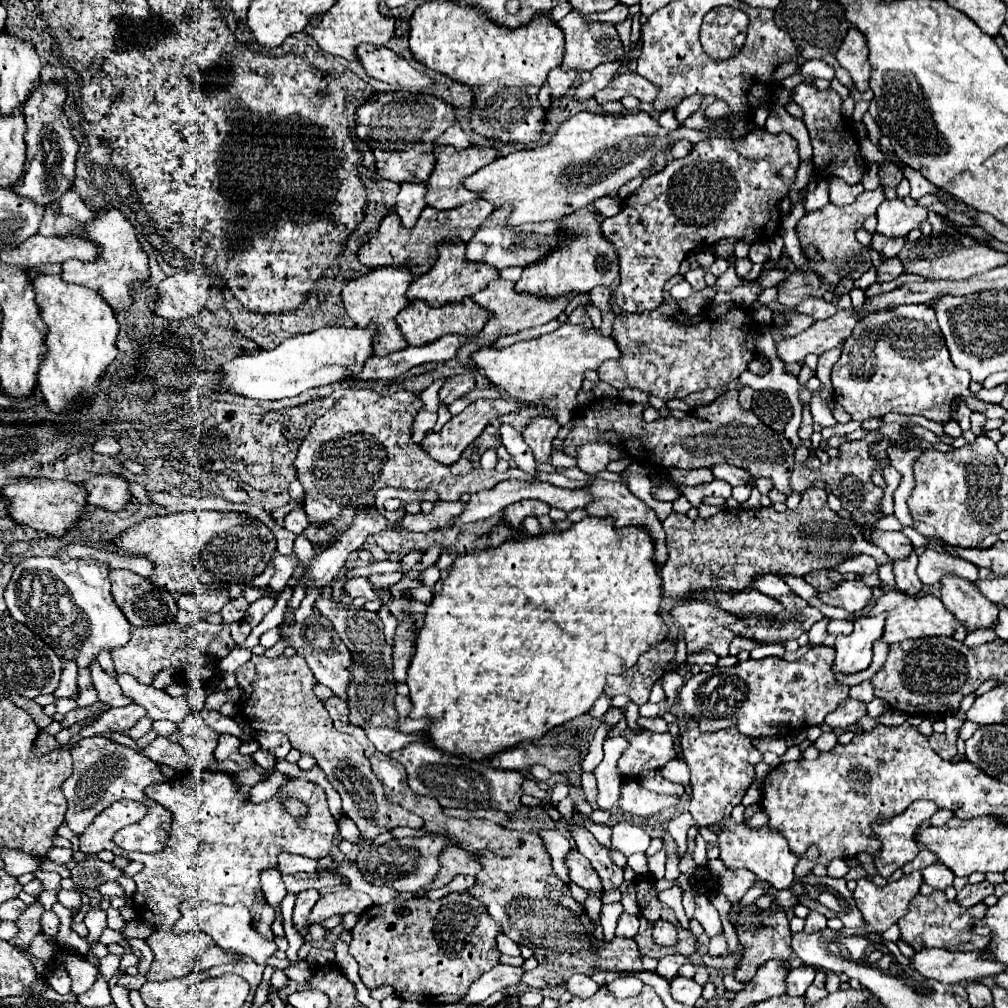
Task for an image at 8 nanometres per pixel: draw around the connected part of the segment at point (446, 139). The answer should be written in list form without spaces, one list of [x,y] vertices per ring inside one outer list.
[[[454,124],[452,128],[448,128],[448,130],[436,140],[436,144],[450,144],[450,146],[454,146],[454,148],[464,150],[464,148],[470,146],[470,140],[468,140],[468,134],[466,134],[458,124]]]

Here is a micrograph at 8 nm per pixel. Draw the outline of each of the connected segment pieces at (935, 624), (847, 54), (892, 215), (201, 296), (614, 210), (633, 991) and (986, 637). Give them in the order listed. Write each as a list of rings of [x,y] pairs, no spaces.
[[[890,590],[884,596],[880,596],[870,610],[870,614],[888,612],[886,626],[884,626],[884,640],[888,644],[902,642],[908,638],[924,638],[924,636],[952,636],[958,626],[964,626],[952,612],[948,612],[940,598],[932,594],[920,594],[920,596],[908,596],[900,590]]]
[[[856,28],[848,30],[846,38],[842,40],[842,44],[836,52],[836,60],[842,68],[848,70],[858,92],[868,90],[868,76],[870,76],[868,46],[866,46],[864,36]]]
[[[884,200],[878,206],[876,232],[886,236],[906,236],[910,230],[920,228],[926,222],[928,210],[924,206],[908,208],[902,200]]]
[[[176,272],[158,284],[156,300],[150,304],[152,312],[164,318],[190,318],[198,316],[206,306],[210,278],[194,272]]]
[[[612,196],[599,198],[593,203],[593,211],[605,217],[614,216],[619,212],[619,200]]]
[[[618,978],[610,984],[606,984],[606,988],[616,996],[616,998],[626,998],[626,996],[636,996],[638,992],[642,992],[644,982],[638,978]]]
[[[976,630],[976,632],[968,632],[964,644],[966,646],[980,646],[980,644],[994,642],[994,640],[996,640],[996,634],[992,630]]]

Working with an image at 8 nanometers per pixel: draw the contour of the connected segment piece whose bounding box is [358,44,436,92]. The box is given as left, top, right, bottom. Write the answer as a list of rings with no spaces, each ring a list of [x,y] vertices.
[[[362,44],[358,48],[358,58],[368,72],[368,76],[382,80],[386,84],[396,86],[398,90],[410,90],[418,92],[424,88],[432,88],[436,82],[418,70],[410,66],[410,62],[392,52],[390,48],[384,46],[372,46],[372,44]]]

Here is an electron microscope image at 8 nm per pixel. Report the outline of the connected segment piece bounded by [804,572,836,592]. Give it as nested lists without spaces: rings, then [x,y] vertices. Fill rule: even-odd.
[[[814,572],[812,576],[804,576],[804,580],[810,582],[810,584],[812,584],[816,590],[820,590],[820,592],[824,592],[824,590],[836,586],[834,582],[828,580],[828,572]]]

